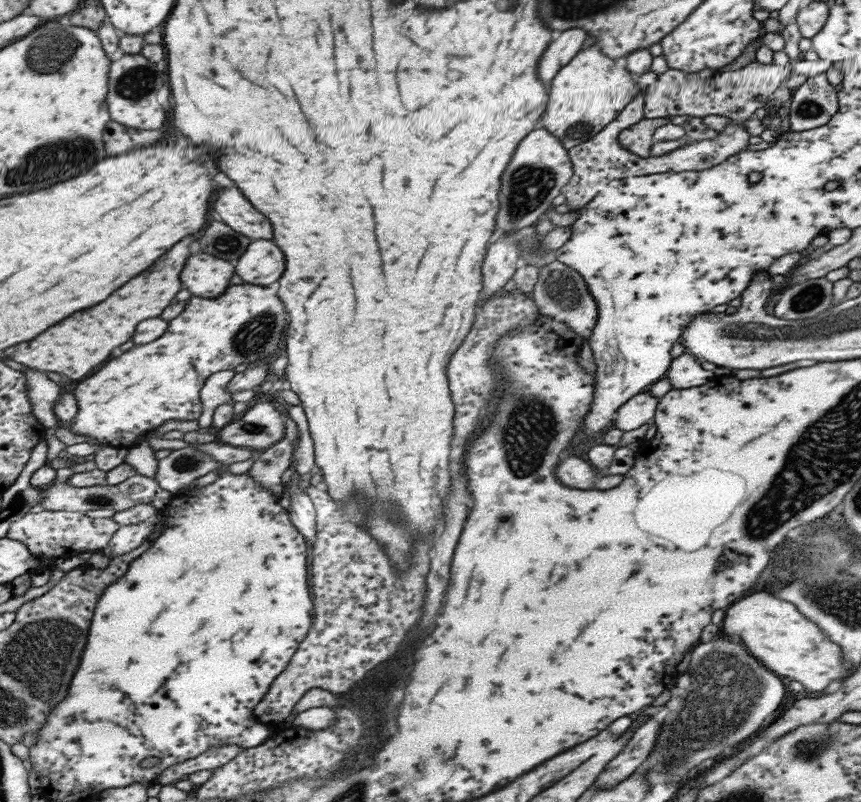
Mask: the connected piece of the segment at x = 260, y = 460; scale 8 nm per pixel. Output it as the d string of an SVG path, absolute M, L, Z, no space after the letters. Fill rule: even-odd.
M283 414L282 421L284 433L281 440L273 443L265 451L259 452L247 471L247 474L255 482L258 482L258 485L273 494L276 501L279 500L283 492L283 486L280 485L279 478L290 465L292 444L294 444L294 440L298 436L295 421L289 415L285 416Z

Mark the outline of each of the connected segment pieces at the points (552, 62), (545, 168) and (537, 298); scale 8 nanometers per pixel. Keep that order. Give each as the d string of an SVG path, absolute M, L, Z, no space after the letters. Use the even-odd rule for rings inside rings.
M573 28L573 30L563 30L553 42L549 42L549 50L543 52L539 66L537 66L537 74L539 80L547 85L547 83L555 76L555 73L565 66L575 52L581 48L583 40L587 34L583 34L583 30Z
M538 126L526 134L511 155L501 176L501 190L499 190L501 204L495 218L497 234L504 235L536 224L551 204L551 200L560 194L561 187L567 184L571 175L572 164L568 152L555 135Z
M551 259L539 268L537 280L529 297L538 308L539 315L547 315L547 318L553 318L555 322L563 322L569 330L573 330L581 338L589 338L597 320L597 305L594 298L591 298L585 281L576 270Z

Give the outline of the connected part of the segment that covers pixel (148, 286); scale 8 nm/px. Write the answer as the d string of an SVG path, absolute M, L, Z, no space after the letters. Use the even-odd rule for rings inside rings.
M187 236L175 246L171 246L167 254L159 256L159 260L155 260L153 266L147 268L147 274L139 274L139 278L131 278L131 282L127 282L123 290L115 290L115 294L111 294L107 302L101 302L99 306L85 310L85 314L83 312L73 314L71 318L59 322L59 326L53 326L51 330L43 332L33 342L23 342L19 346L3 350L3 358L11 358L35 370L59 372L73 380L87 376L93 368L97 368L101 362L109 358L115 346L129 340L137 322L155 318L161 314L165 306L169 306L169 300L175 296L177 290L181 290L181 282L177 274L183 268L183 260L189 256L187 250L189 242L193 242L193 236Z

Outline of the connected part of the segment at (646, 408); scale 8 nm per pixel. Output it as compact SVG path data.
M643 391L627 399L616 411L613 426L615 429L629 432L641 425L647 425L652 421L658 403L658 398L651 396L651 393Z

